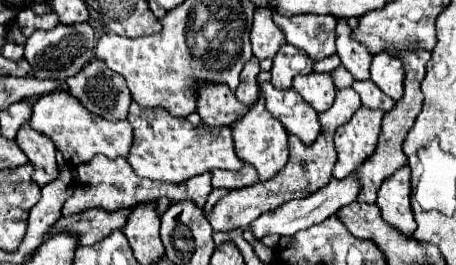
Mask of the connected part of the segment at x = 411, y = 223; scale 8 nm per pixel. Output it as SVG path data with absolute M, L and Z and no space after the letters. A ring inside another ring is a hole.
M405 166L395 178L387 178L377 194L377 206L381 208L383 220L405 238L413 238L417 224L411 212L411 170Z

